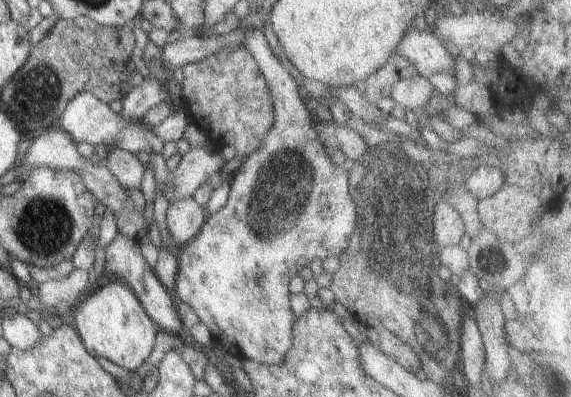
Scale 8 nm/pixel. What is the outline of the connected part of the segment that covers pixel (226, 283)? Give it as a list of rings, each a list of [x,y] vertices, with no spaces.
[[[246,28],[243,37],[242,47],[251,54],[251,57],[255,60],[259,71],[263,74],[264,80],[268,85],[273,110],[272,126],[262,137],[259,147],[254,149],[249,155],[246,155],[245,163],[239,166],[233,173],[229,174],[228,200],[225,202],[225,205],[220,207],[215,213],[206,216],[197,235],[177,251],[177,255],[175,255],[177,271],[174,274],[174,295],[179,297],[179,301],[193,309],[193,313],[198,317],[198,321],[201,321],[207,327],[212,341],[221,347],[223,353],[256,361],[260,364],[277,365],[282,362],[285,352],[291,345],[292,323],[295,318],[288,304],[288,295],[290,293],[287,285],[289,280],[313,259],[323,260],[325,257],[338,256],[348,246],[349,238],[357,223],[357,212],[356,205],[350,196],[350,190],[347,190],[348,172],[345,172],[341,165],[335,165],[328,158],[329,151],[319,141],[313,125],[313,117],[306,108],[305,103],[301,101],[301,97],[297,92],[299,88],[295,84],[295,80],[285,70],[281,61],[271,54],[261,30],[257,28]]]

